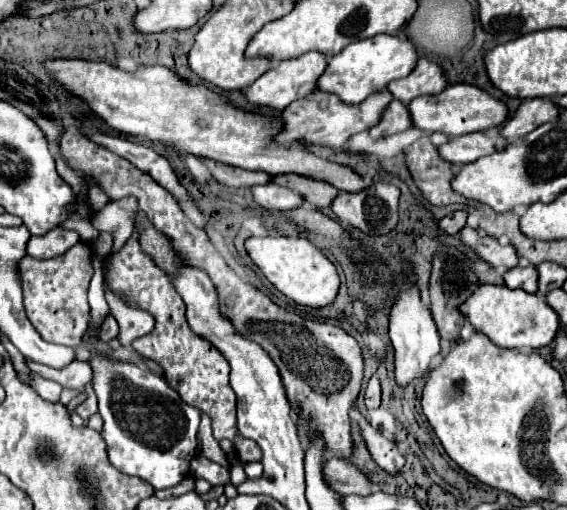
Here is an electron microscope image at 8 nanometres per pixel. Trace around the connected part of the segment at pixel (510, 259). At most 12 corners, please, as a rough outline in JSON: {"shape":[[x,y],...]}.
{"shape":[[472,227],[460,231],[490,265],[506,269],[518,265],[514,247],[500,245],[494,237],[482,237]]}

